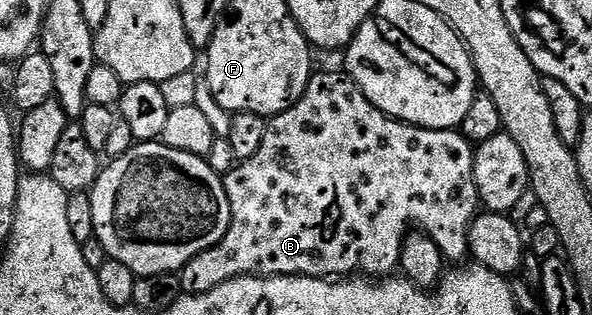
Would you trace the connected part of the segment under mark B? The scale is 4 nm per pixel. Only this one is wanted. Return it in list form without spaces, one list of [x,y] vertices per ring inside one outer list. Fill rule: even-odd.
[[[339,73],[339,75],[318,75],[315,74],[311,78],[310,82],[306,84],[304,90],[295,98],[294,102],[290,104],[290,108],[286,111],[281,111],[278,115],[273,116],[267,122],[266,132],[264,133],[264,139],[260,141],[260,147],[256,149],[256,153],[250,159],[243,159],[237,165],[231,169],[227,175],[224,175],[224,186],[226,189],[226,200],[230,206],[230,224],[226,232],[222,234],[222,239],[215,247],[208,248],[207,251],[202,251],[199,255],[193,255],[192,258],[182,266],[182,270],[178,275],[179,288],[185,294],[199,295],[200,293],[206,293],[212,289],[216,289],[216,285],[220,285],[224,281],[229,279],[241,279],[243,275],[310,275],[313,279],[330,279],[331,277],[386,277],[391,274],[399,266],[399,259],[401,257],[402,243],[408,234],[408,229],[414,228],[430,238],[442,253],[443,260],[450,261],[450,259],[458,259],[454,261],[462,261],[467,258],[468,248],[466,246],[466,233],[470,229],[470,223],[473,221],[475,215],[479,214],[480,204],[478,202],[478,190],[474,185],[474,152],[475,148],[470,142],[463,137],[461,130],[451,129],[448,131],[430,131],[426,127],[414,127],[411,123],[404,123],[400,119],[392,119],[390,116],[385,115],[380,109],[376,109],[366,100],[364,93],[354,83],[354,80],[347,77],[345,74]]]

